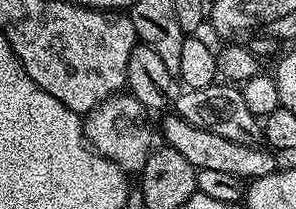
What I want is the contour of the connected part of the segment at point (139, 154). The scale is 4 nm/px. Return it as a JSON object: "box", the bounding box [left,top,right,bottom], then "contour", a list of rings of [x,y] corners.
{"box":[83,92,155,172],"contour":[[[122,92],[114,94],[112,98],[107,101],[101,102],[83,118],[83,129],[85,132],[85,140],[97,151],[102,154],[107,160],[111,160],[119,169],[126,172],[140,172],[145,167],[145,162],[150,156],[151,151],[154,149],[153,134],[155,138],[155,130],[149,127],[150,115],[147,113],[145,107],[139,104],[139,100],[135,100],[132,94]]]}

